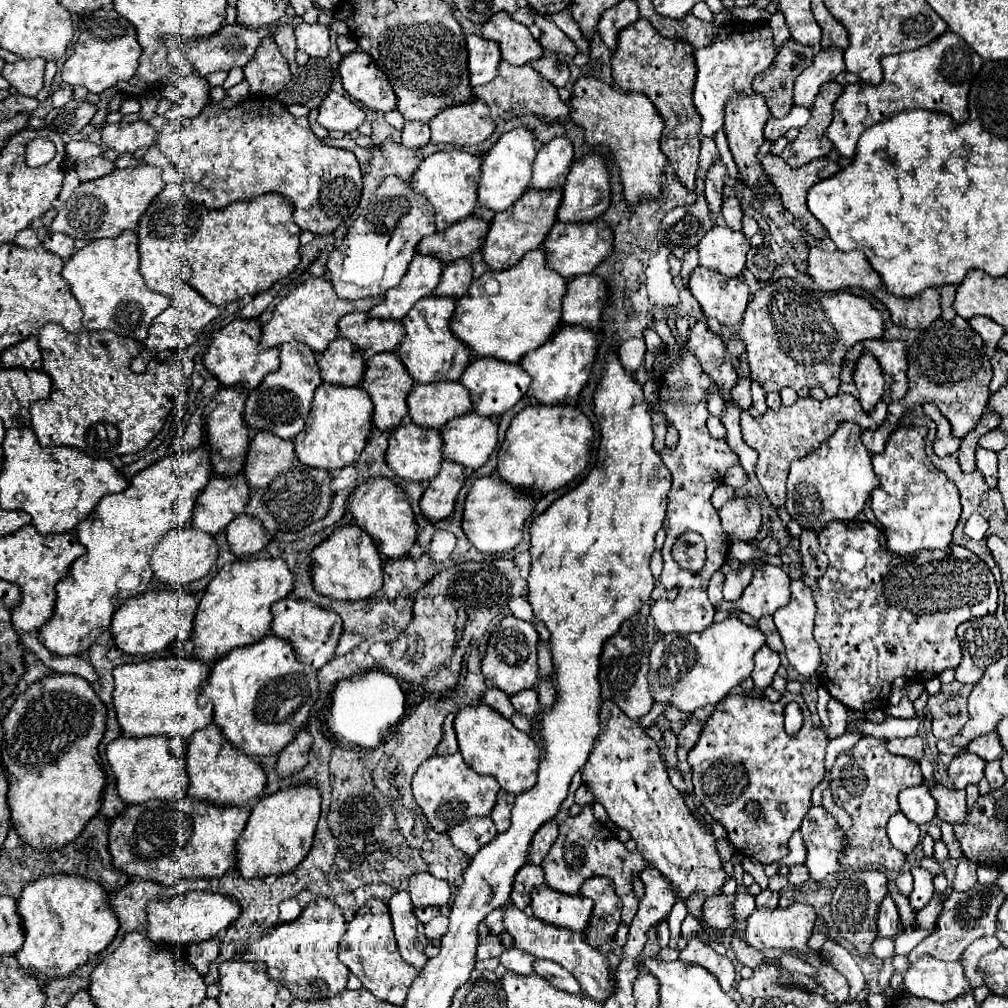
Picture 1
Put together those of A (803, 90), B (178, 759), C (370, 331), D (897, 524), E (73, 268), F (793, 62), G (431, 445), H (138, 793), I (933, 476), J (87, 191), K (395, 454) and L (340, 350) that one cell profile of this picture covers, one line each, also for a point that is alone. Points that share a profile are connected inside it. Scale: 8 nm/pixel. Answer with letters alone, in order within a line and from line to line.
A
B H
C
D I
E
F
G K
J
L

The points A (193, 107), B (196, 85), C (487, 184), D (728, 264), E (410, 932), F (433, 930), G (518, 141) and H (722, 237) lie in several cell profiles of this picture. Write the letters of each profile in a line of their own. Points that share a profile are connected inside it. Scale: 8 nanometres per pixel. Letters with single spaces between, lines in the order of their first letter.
A B
C G
D H
E
F

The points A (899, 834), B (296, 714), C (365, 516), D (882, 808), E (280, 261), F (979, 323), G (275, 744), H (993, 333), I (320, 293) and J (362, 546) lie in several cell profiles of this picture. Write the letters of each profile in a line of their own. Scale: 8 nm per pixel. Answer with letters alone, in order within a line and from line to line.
A
B G
C
D
E
F H
I
J

